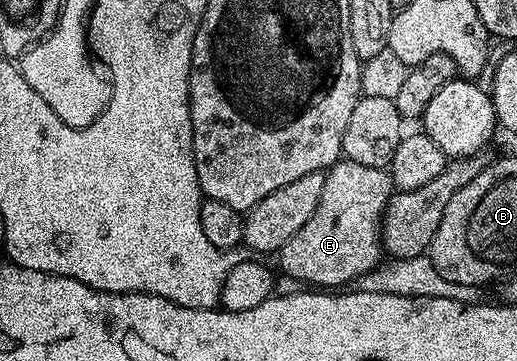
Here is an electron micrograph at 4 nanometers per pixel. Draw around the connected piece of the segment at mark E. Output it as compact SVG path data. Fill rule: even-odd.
M340 158L325 173L325 190L321 190L321 202L317 202L313 218L279 249L278 271L303 286L339 290L350 285L350 280L358 281L366 272L380 267L385 256L381 239L383 211L392 195L387 168L361 166L361 162Z

